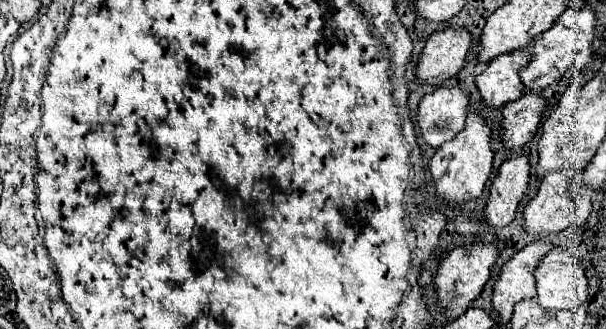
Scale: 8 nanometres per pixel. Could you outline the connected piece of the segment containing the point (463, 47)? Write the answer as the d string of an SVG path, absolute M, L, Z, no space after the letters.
M445 27L429 35L417 65L417 79L425 85L441 85L455 77L467 61L473 35L467 27Z

